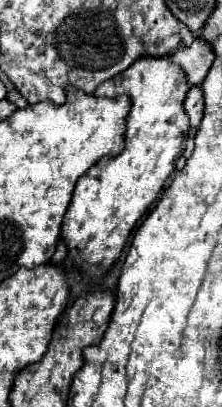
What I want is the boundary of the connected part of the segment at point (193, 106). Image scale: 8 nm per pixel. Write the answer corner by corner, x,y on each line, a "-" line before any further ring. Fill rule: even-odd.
192,87
186,95
186,101
184,101
184,111
190,119
190,135
196,133
200,121
202,121
202,109
204,109
204,103
202,103
202,89
200,87

